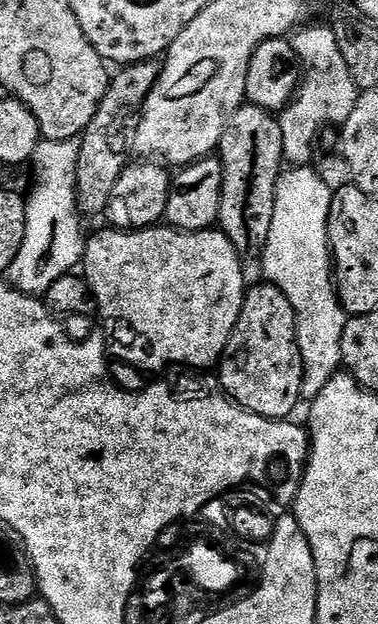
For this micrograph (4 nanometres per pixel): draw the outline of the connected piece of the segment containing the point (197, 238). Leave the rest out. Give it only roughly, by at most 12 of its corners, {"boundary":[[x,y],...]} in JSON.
{"boundary":[[220,228],[85,242],[107,349],[216,366],[245,302]]}

